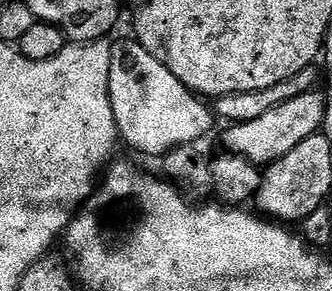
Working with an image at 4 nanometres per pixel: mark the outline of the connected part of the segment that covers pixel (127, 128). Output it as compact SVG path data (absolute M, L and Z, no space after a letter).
M135 39L129 41L116 41L112 46L110 59L110 103L114 107L116 131L121 142L124 141L132 149L145 153L148 157L163 158L164 154L174 151L183 145L196 145L212 129L213 114L203 100L191 89L185 87L170 71L170 67L163 65L142 43Z

